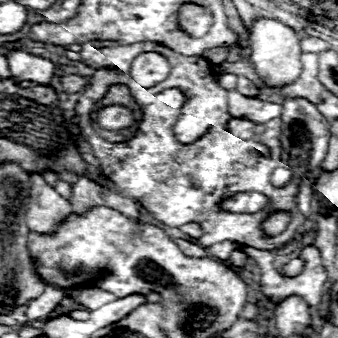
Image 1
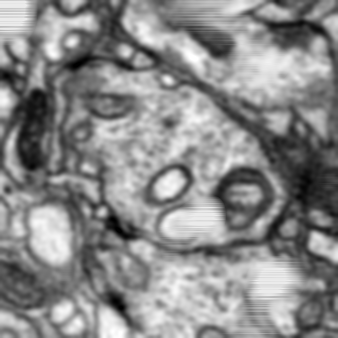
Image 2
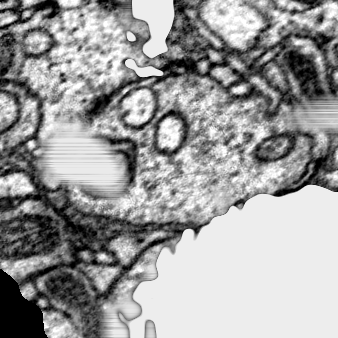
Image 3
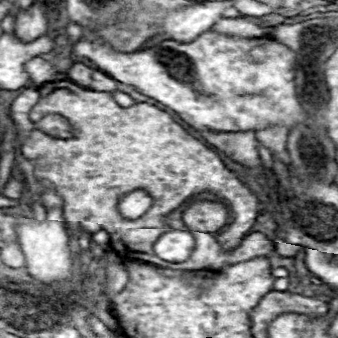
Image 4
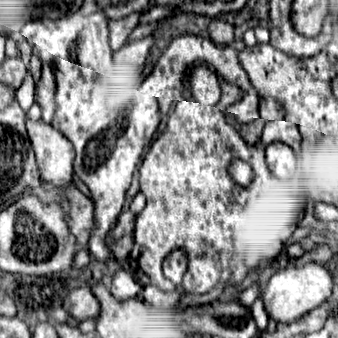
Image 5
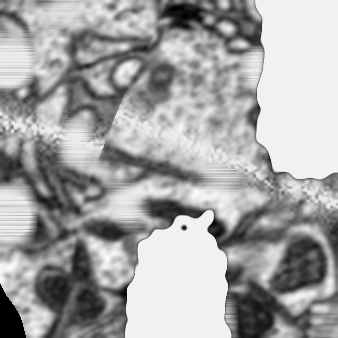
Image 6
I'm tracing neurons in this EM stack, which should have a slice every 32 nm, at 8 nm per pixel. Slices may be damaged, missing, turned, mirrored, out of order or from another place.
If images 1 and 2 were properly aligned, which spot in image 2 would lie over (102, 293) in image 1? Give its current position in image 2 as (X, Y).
(262, 18)

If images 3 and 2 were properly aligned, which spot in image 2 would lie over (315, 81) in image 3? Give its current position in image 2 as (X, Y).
(27, 129)

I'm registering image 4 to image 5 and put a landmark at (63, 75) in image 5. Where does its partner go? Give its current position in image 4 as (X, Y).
(259, 44)

